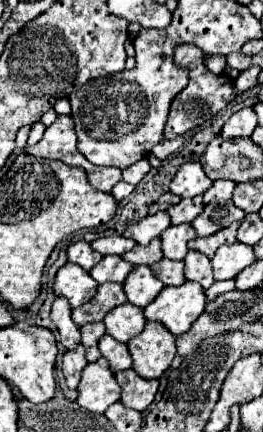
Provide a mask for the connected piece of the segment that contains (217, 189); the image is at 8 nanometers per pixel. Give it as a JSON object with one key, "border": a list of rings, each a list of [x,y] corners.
{"border":[[[218,180],[214,182],[206,192],[204,192],[204,204],[208,202],[224,202],[224,200],[230,200],[232,198],[232,192],[234,192],[234,182],[232,180]]]}

